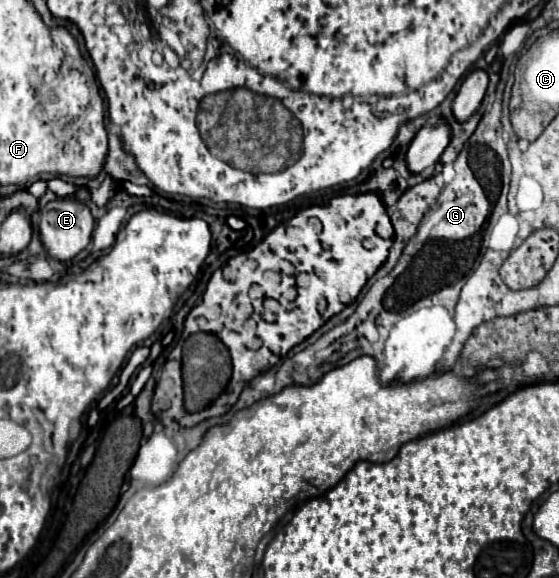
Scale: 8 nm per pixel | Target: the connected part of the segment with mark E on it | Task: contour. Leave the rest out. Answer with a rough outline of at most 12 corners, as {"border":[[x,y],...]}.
{"border":[[78,197],[40,209],[46,251],[70,261],[92,237],[94,217]]}

